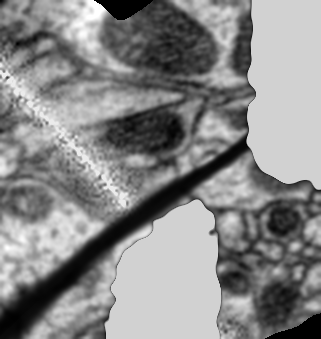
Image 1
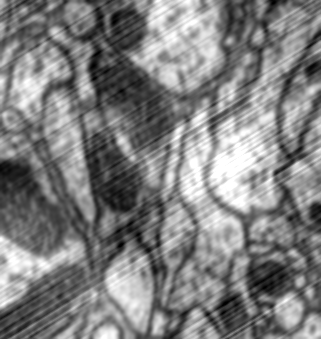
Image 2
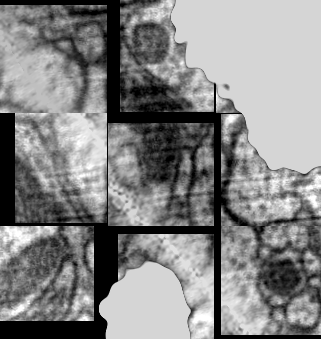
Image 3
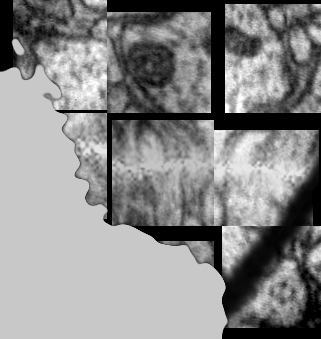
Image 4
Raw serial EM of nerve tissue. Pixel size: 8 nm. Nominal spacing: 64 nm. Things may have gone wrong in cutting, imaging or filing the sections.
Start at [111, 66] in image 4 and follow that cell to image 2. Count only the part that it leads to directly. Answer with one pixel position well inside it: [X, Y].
[79, 15]

